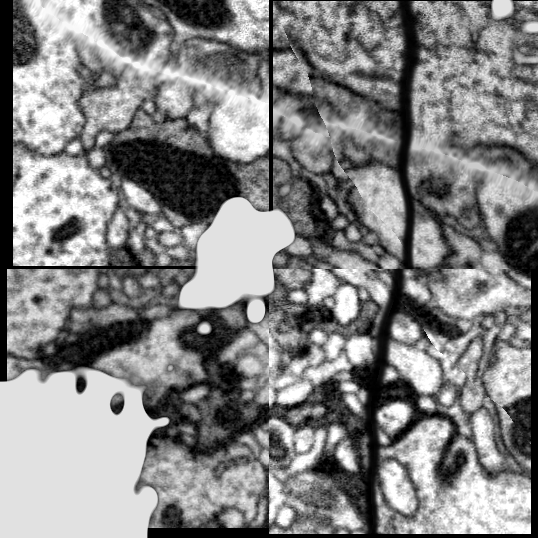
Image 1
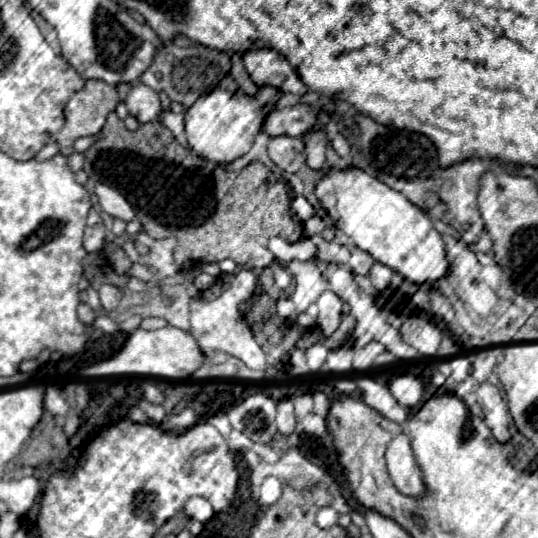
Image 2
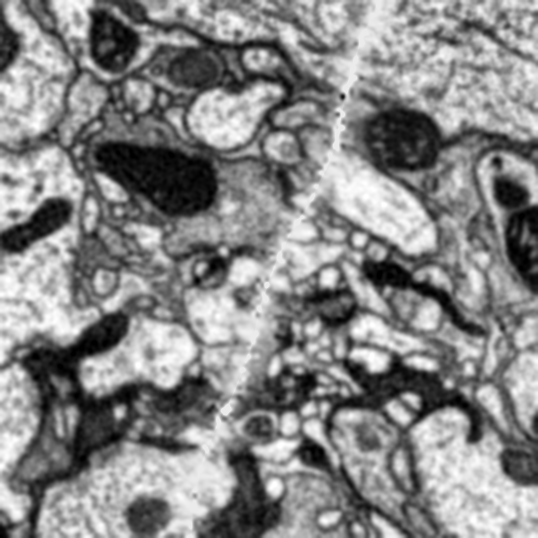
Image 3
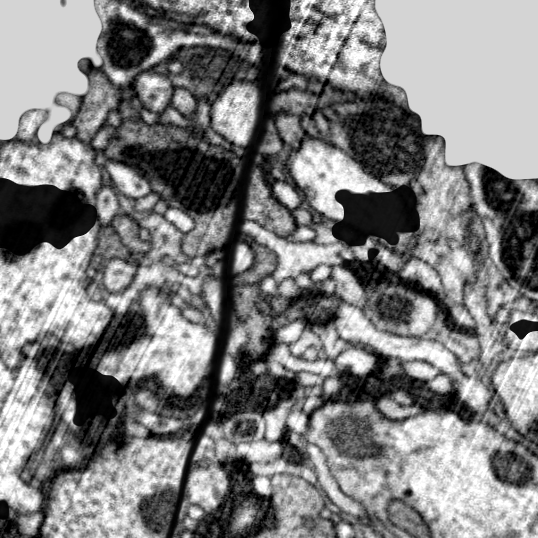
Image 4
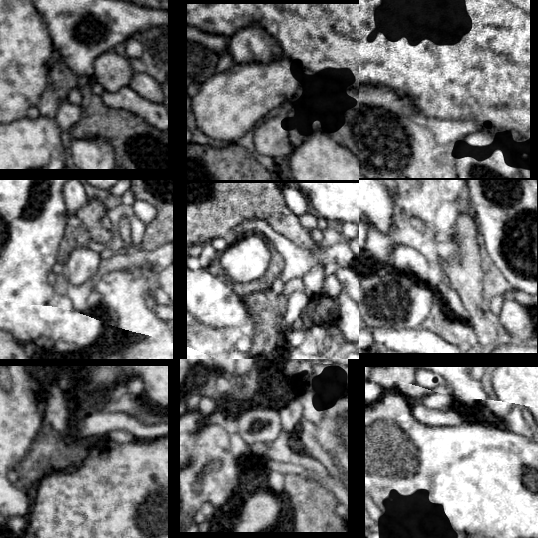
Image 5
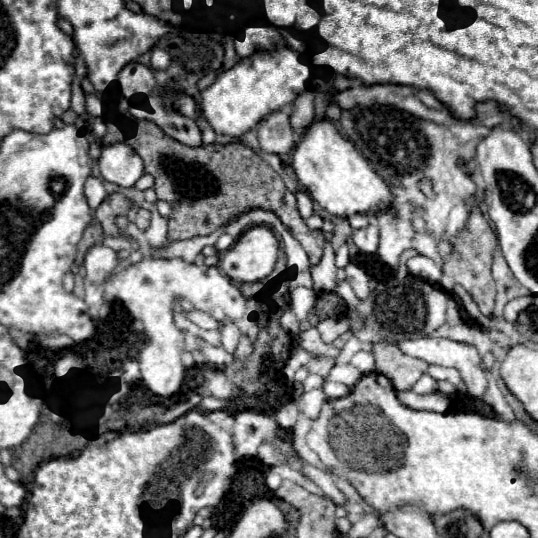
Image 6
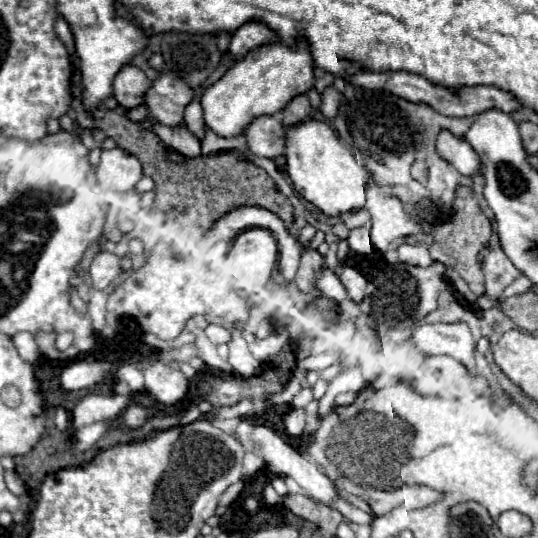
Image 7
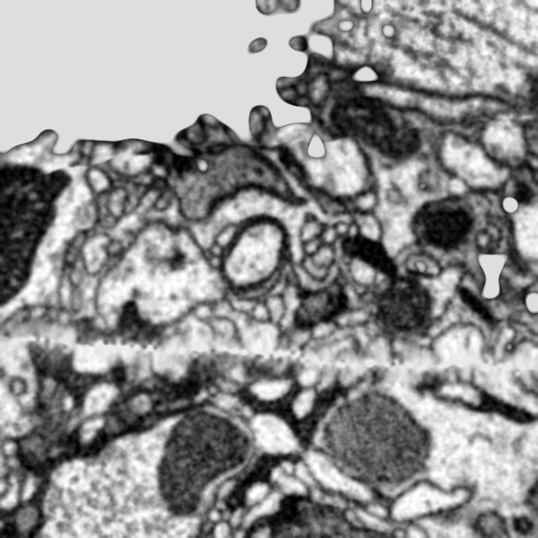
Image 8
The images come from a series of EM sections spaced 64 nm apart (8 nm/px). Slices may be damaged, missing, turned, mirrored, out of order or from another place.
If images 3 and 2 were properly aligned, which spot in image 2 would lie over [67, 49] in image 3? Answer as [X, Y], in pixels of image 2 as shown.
[70, 55]

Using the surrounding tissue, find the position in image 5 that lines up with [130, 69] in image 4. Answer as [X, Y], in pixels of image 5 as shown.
[91, 52]

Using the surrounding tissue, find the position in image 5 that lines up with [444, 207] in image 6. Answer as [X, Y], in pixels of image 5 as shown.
[430, 198]

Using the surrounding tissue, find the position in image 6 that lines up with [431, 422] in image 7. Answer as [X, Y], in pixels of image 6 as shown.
[427, 429]

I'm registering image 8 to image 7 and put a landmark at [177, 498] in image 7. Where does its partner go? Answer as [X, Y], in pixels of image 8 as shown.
[185, 485]

